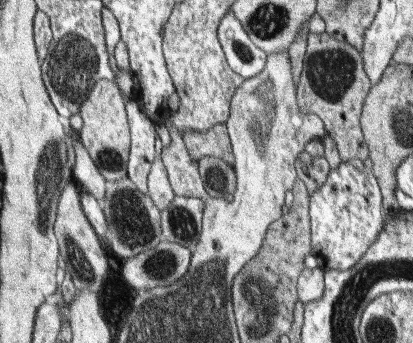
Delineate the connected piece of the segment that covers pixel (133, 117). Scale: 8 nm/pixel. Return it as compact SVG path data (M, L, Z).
M125 95L124 100L131 134L127 176L140 192L148 195L146 176L157 156L154 147L156 123L144 114L130 95Z

